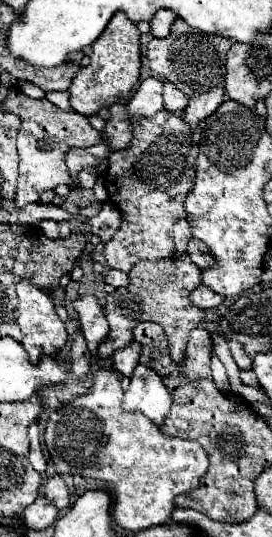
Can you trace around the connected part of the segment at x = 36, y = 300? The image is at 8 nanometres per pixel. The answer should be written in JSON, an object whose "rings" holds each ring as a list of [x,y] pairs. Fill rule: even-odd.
{"rings":[[[21,280],[17,284],[17,296],[19,296],[19,314],[17,314],[17,324],[23,332],[23,348],[27,350],[29,354],[29,360],[35,364],[41,360],[41,356],[49,354],[57,354],[57,350],[61,350],[67,342],[67,330],[65,330],[65,324],[61,322],[61,318],[57,316],[55,312],[55,306],[53,302],[49,300],[49,296],[39,290],[35,284],[31,284],[29,280]]]}

